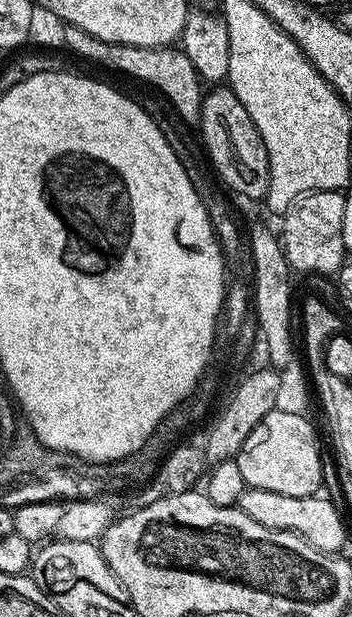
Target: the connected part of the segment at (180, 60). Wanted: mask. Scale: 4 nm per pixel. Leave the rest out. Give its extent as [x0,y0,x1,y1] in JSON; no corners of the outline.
[64,25,204,123]

